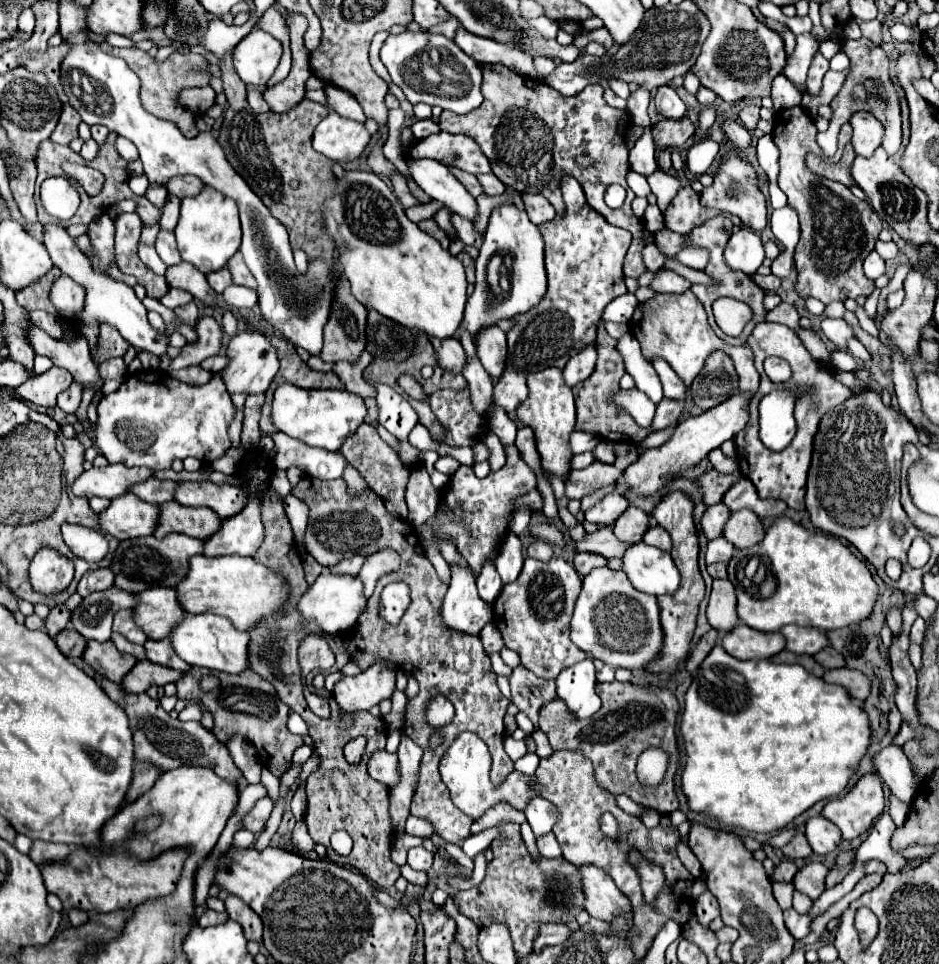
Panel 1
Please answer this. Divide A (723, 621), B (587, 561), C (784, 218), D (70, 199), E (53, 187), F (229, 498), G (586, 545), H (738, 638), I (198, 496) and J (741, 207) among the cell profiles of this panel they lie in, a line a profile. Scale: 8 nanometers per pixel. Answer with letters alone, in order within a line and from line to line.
A
B
C
D E
F I
G
H
J

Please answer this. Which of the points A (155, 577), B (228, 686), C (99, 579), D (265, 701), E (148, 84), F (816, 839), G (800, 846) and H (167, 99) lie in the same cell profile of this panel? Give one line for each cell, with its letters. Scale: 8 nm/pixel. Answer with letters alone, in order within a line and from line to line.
A
B D
C
E H
F
G

